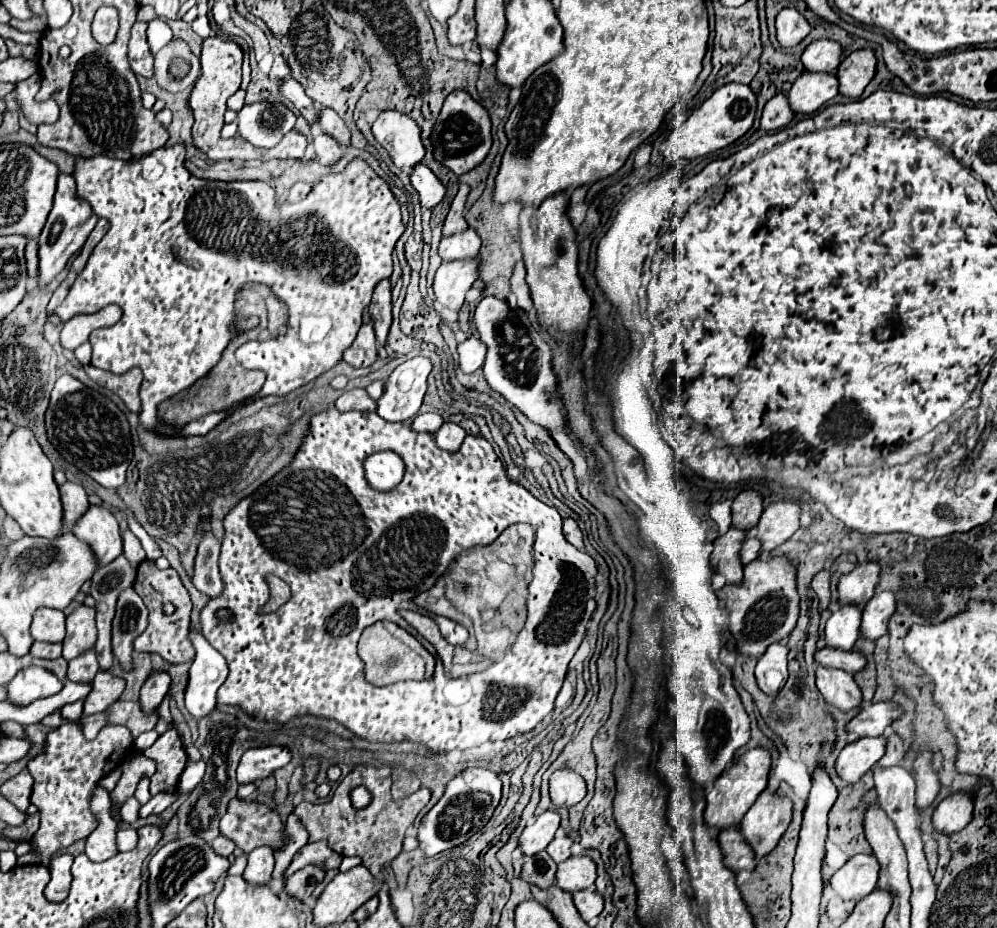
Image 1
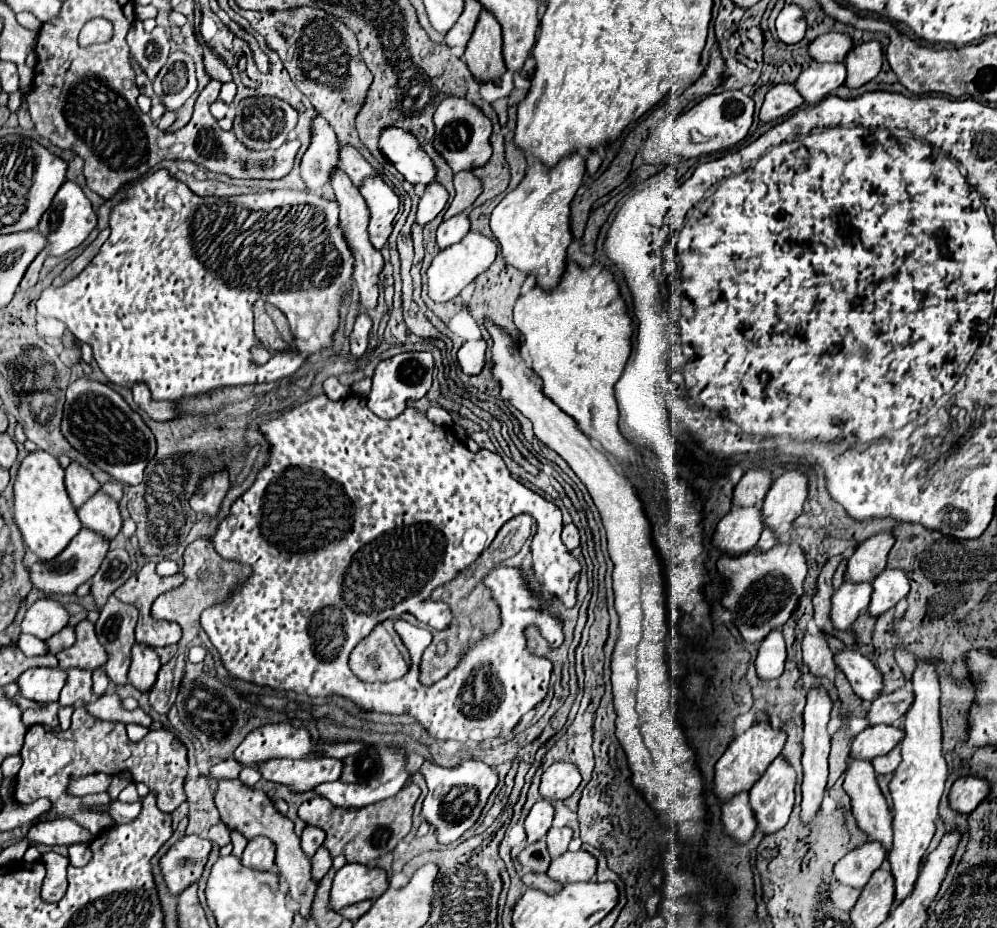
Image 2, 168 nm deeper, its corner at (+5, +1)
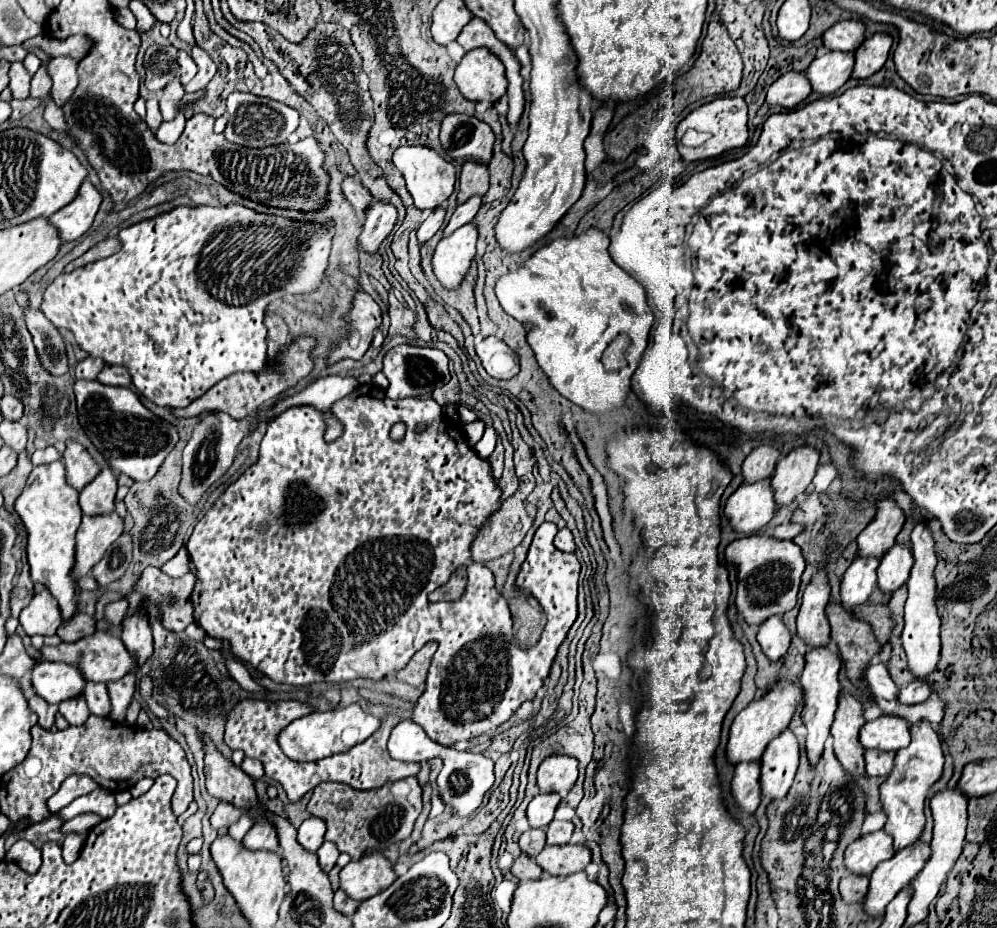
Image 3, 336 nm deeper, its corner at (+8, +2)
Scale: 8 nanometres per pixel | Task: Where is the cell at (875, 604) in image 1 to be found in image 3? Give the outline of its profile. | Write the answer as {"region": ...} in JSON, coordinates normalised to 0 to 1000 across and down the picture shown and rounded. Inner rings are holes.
{"region":[[[898,586],[886,601],[880,612],[882,631],[886,638],[898,638],[912,623],[916,610],[916,597],[910,586]]]}

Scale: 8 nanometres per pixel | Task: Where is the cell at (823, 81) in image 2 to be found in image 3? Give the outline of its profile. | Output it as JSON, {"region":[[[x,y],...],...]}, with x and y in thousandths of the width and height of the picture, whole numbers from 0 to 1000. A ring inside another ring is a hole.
{"region":[[[829,56],[817,63],[809,75],[809,84],[817,99],[836,101],[840,99],[856,78],[858,58],[856,56]]]}

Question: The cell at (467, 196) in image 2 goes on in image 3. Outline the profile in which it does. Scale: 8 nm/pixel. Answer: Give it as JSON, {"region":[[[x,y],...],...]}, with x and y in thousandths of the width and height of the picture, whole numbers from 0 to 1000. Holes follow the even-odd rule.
{"region":[[[468,175],[462,183],[460,192],[460,211],[458,218],[466,218],[472,211],[484,211],[490,205],[490,183],[486,177],[478,175]]]}

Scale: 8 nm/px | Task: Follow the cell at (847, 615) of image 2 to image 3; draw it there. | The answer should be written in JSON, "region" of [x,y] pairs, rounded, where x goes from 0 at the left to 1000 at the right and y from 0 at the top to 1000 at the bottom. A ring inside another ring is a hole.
{"region":[[[858,601],[844,625],[844,647],[850,657],[870,649],[880,629],[882,601]]]}

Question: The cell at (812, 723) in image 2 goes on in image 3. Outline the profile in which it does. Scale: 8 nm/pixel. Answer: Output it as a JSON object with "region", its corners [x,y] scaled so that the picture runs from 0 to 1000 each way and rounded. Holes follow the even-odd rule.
{"region":[[[831,696],[815,698],[807,705],[807,720],[803,726],[803,739],[807,741],[807,763],[805,763],[805,780],[809,782],[809,815],[817,823],[823,817],[825,802],[831,793],[831,784],[836,780],[836,769],[840,765],[840,750],[844,744],[844,737],[840,733],[844,720],[842,703],[838,703]]]}

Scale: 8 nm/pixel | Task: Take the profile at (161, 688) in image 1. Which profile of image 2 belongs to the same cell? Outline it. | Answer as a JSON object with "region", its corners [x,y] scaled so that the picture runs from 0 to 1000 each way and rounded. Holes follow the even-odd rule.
{"region":[[[134,695],[132,699],[132,717],[128,723],[128,736],[132,736],[138,745],[146,747],[154,740],[158,723],[160,723],[160,710],[154,704],[154,699],[146,699],[146,695]]]}

